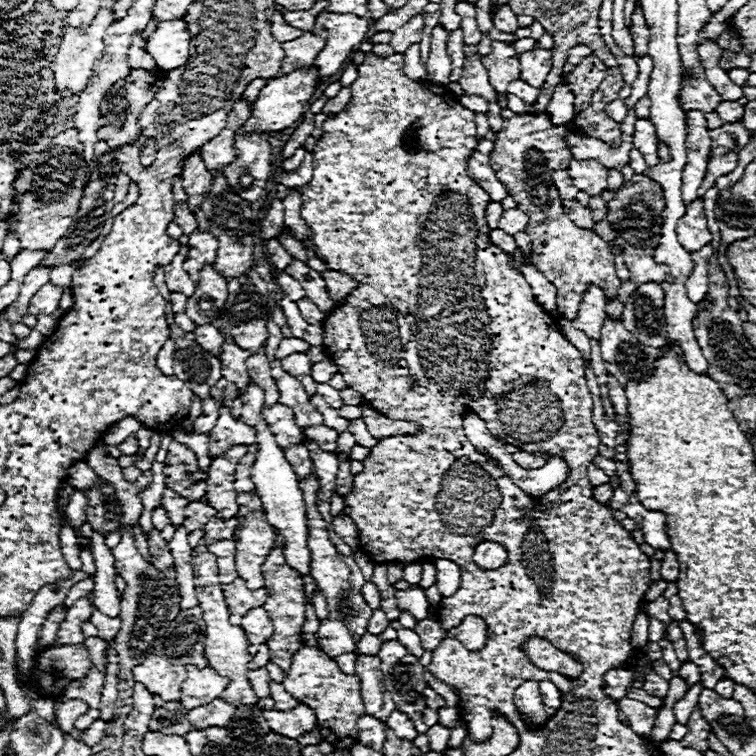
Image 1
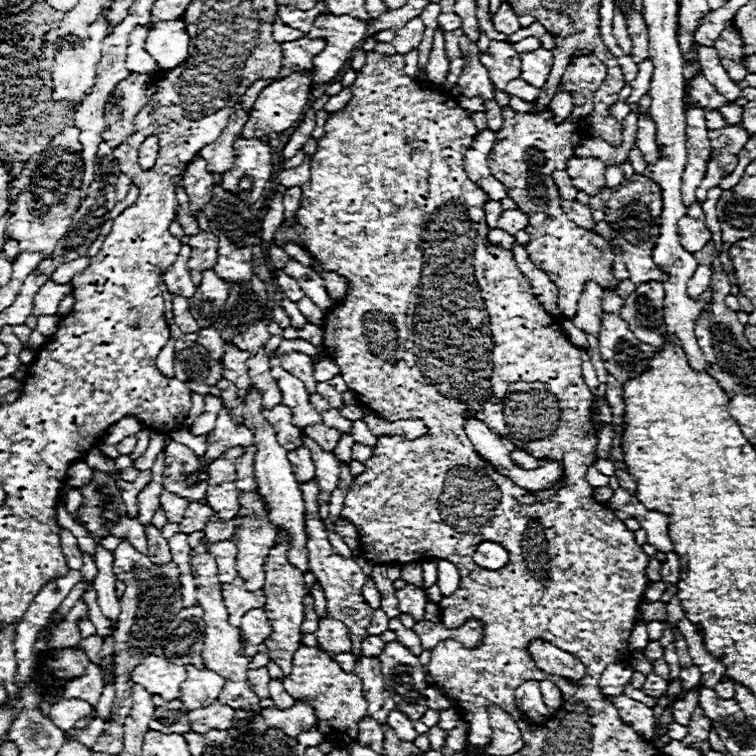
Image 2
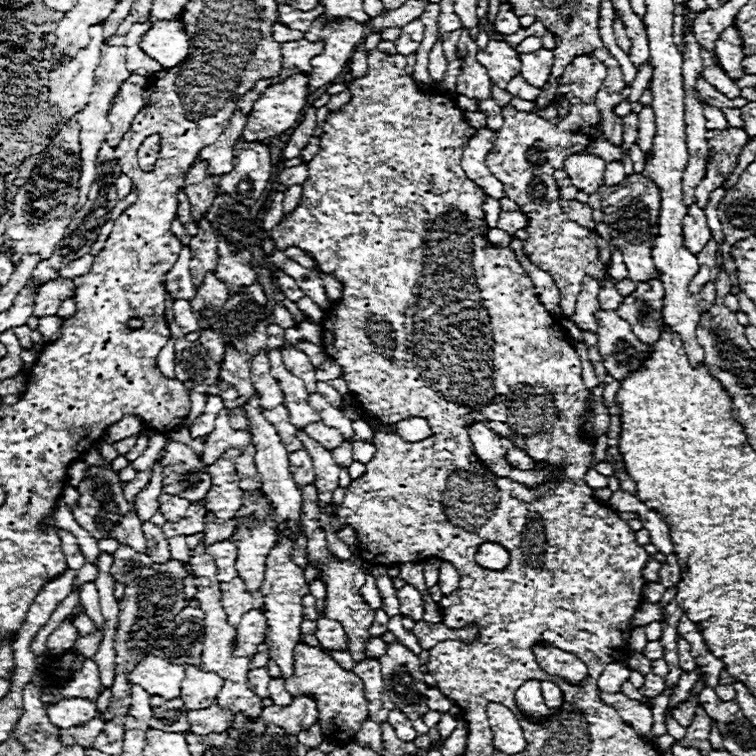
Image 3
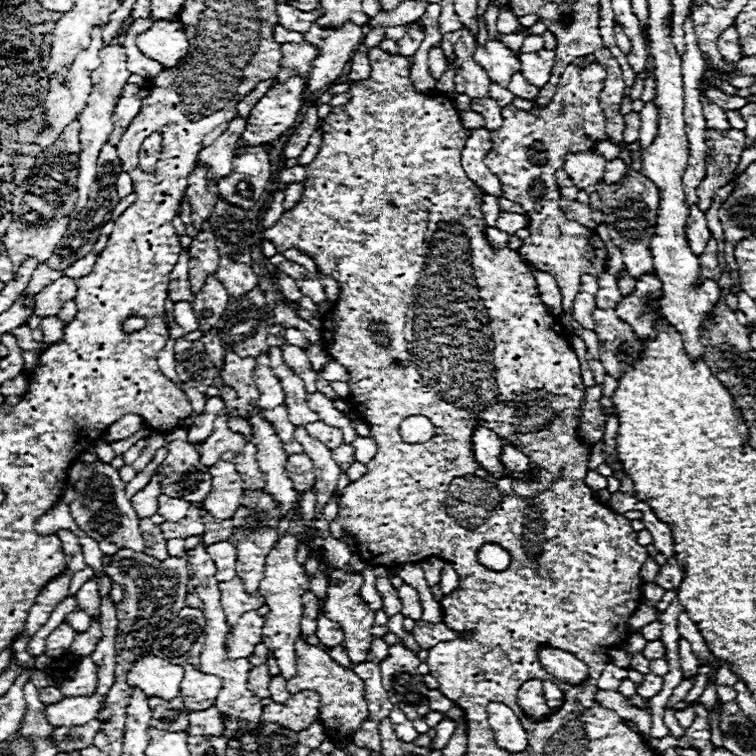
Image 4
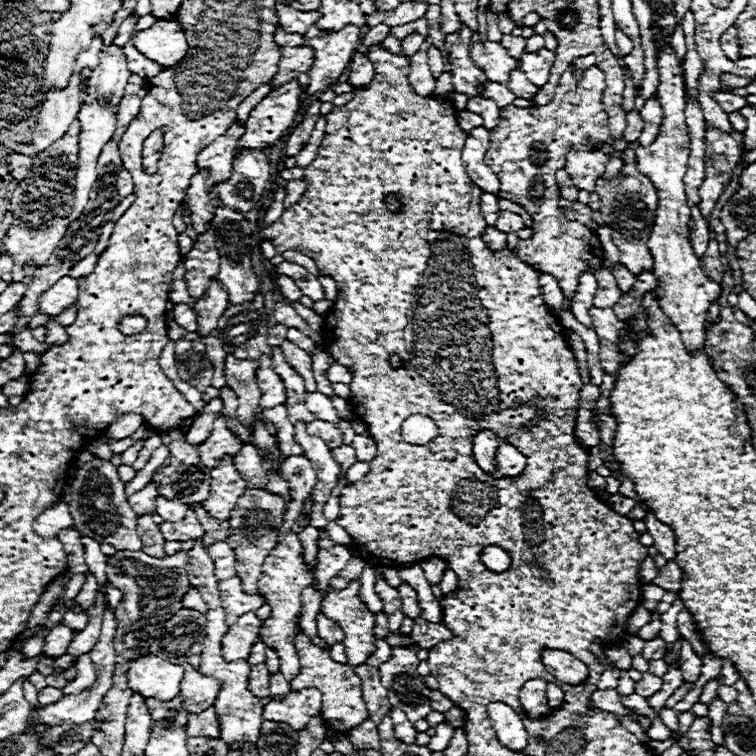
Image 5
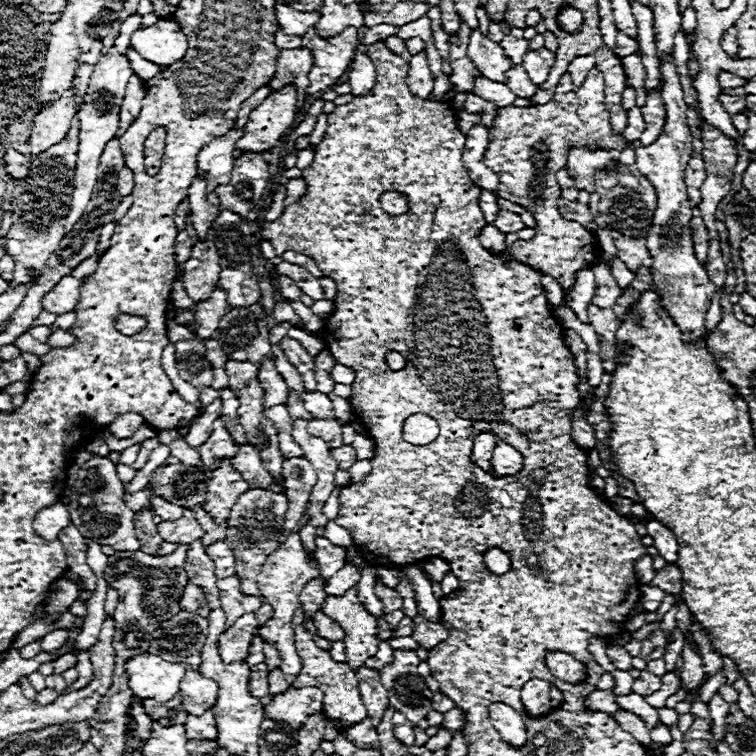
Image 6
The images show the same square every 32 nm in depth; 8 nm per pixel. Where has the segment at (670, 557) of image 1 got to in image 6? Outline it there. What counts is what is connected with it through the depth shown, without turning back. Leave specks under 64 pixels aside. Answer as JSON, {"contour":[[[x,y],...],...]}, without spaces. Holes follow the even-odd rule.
{"contour":[[[666,564],[662,570],[658,570],[658,574],[654,576],[654,580],[649,583],[650,586],[658,586],[668,594],[674,594],[676,598],[680,598],[682,591],[682,573],[676,564]]]}

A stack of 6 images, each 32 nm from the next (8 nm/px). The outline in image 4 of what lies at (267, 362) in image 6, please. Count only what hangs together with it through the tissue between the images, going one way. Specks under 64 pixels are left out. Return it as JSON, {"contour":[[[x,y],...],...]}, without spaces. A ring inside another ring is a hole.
{"contour":[[[260,354],[256,358],[256,368],[254,368],[254,382],[260,392],[260,408],[276,408],[276,404],[284,404],[284,390],[280,386],[280,380],[272,374],[270,360],[266,354]]]}

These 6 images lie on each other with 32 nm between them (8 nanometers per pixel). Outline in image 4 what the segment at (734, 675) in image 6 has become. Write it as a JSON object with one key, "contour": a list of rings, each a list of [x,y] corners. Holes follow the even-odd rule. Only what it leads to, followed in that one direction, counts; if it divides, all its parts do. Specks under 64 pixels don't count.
{"contour":[[[722,664],[722,668],[718,670],[718,676],[716,676],[716,682],[718,682],[718,684],[724,684],[724,686],[732,686],[732,684],[738,682],[738,678],[730,672],[728,664]]]}

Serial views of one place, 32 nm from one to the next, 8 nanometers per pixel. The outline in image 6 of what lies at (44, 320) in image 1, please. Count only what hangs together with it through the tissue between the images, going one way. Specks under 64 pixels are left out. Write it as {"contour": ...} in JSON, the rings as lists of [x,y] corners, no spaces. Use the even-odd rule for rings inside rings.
{"contour":[[[56,328],[50,336],[48,336],[48,344],[52,346],[52,348],[64,348],[64,346],[68,346],[68,344],[72,344],[74,342],[74,338],[66,332],[66,330],[60,330],[60,328]]]}

